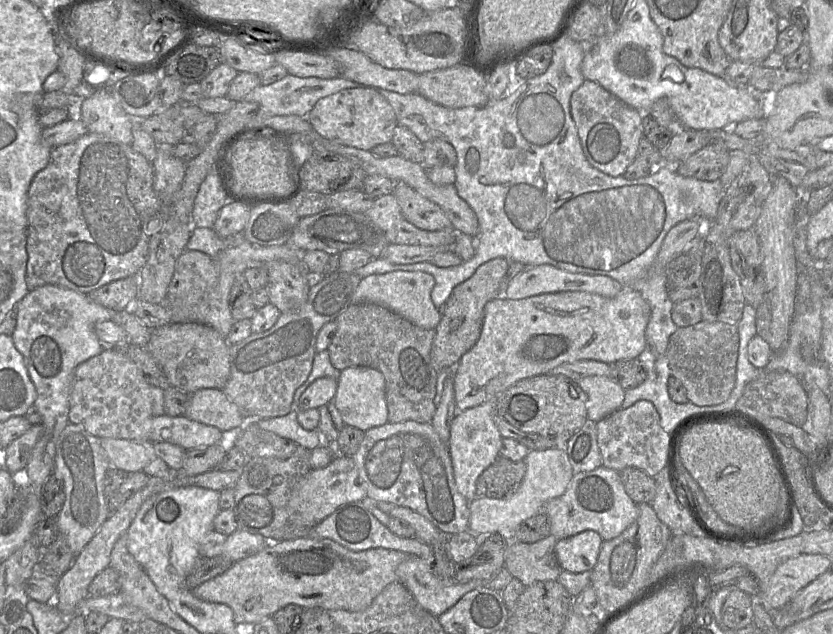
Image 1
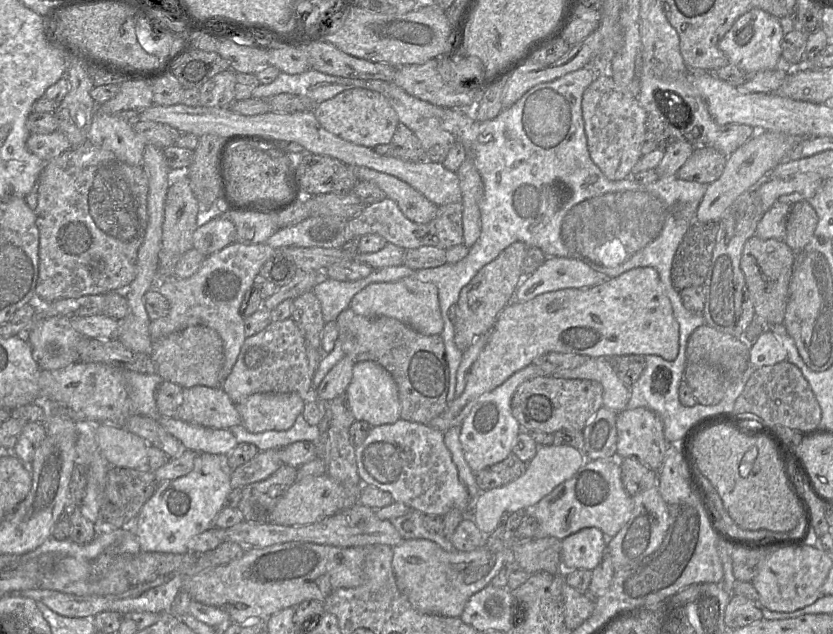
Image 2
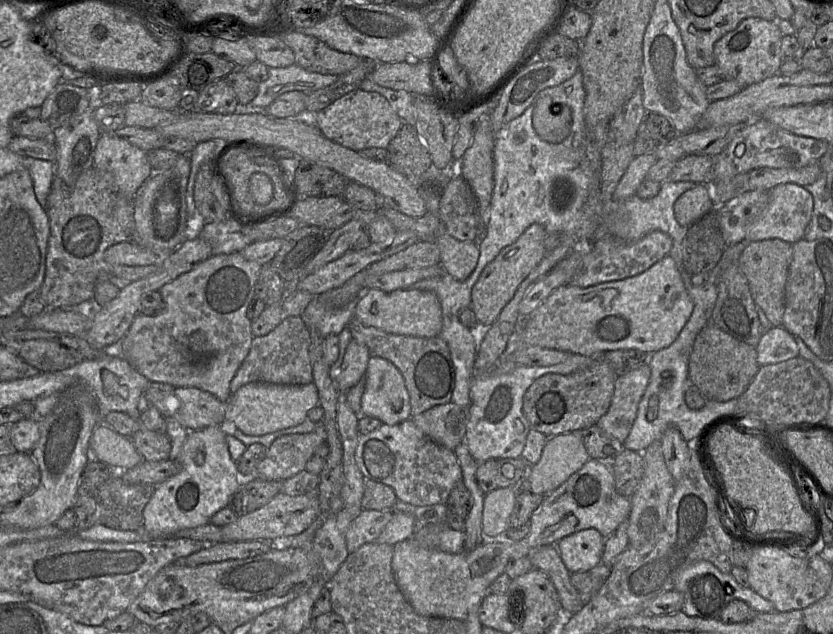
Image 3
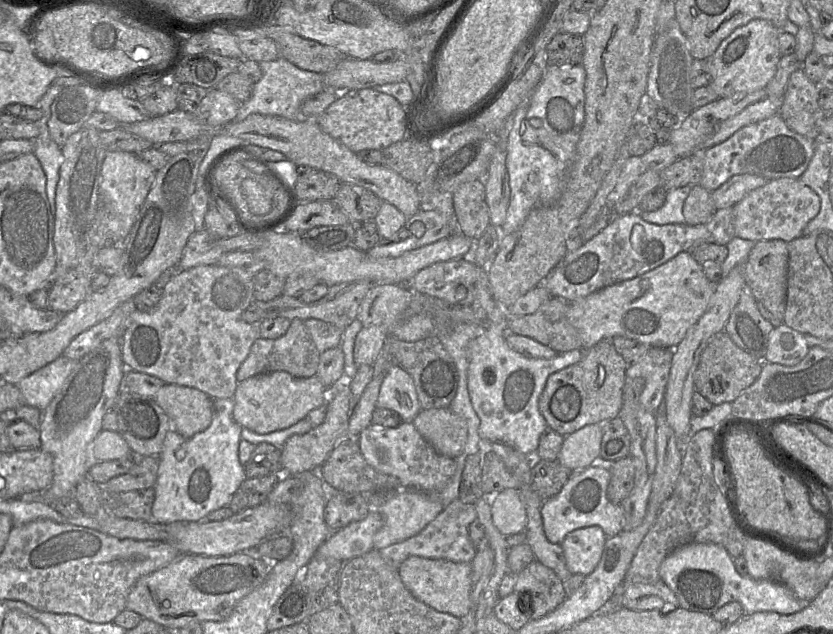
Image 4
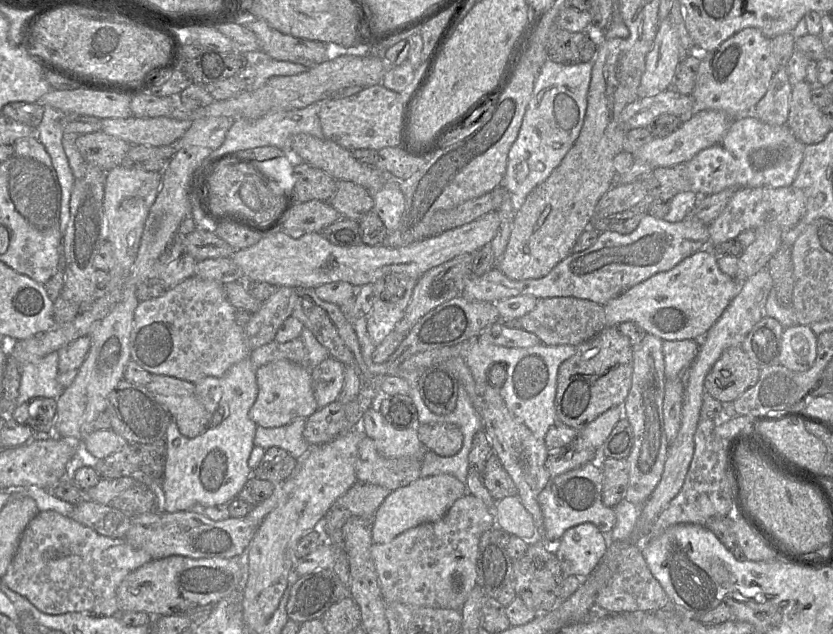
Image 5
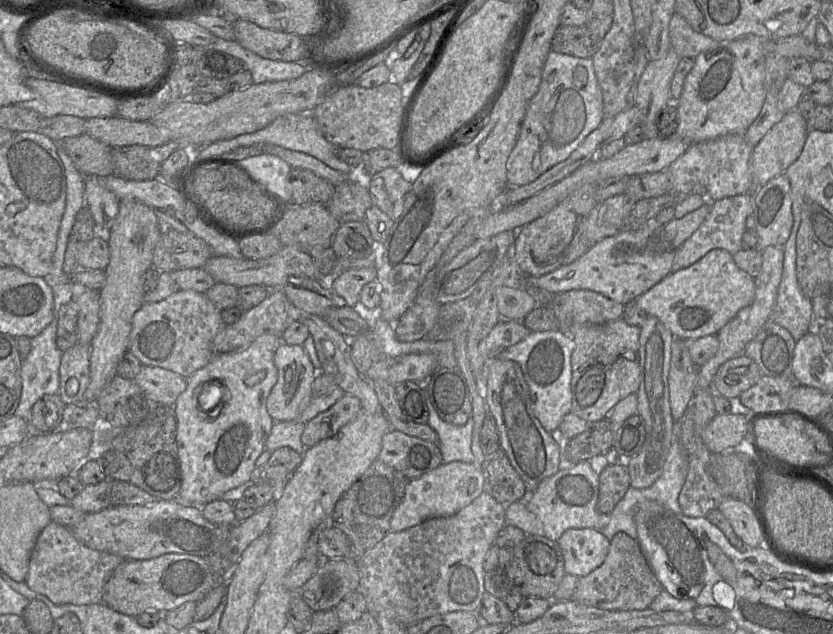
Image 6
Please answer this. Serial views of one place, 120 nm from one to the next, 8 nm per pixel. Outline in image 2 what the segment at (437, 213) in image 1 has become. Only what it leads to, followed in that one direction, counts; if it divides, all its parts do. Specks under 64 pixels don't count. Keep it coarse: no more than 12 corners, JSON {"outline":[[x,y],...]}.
{"outline":[[367,167],[359,181],[376,184],[411,221],[425,224],[438,206],[406,182]]}

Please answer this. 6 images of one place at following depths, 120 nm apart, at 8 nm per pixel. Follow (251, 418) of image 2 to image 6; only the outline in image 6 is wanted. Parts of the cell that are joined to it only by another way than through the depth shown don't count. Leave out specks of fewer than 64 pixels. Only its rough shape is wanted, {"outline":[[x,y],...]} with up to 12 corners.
{"outline":[[282,342],[266,401],[276,422],[297,421],[314,369],[302,345]]}

